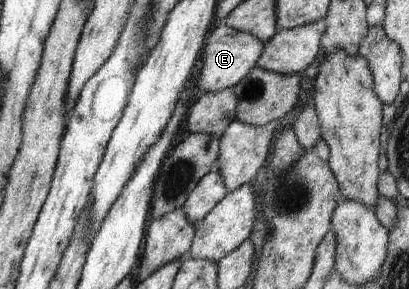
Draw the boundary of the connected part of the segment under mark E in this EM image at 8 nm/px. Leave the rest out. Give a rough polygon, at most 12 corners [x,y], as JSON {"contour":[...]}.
{"contour":[[219,25],[203,45],[198,92],[232,89],[264,44]]}

